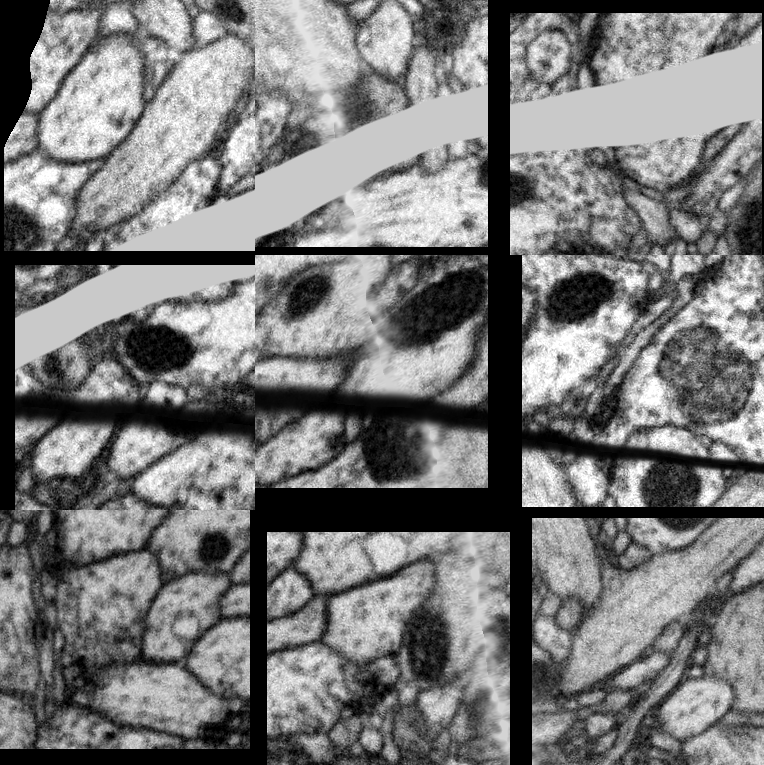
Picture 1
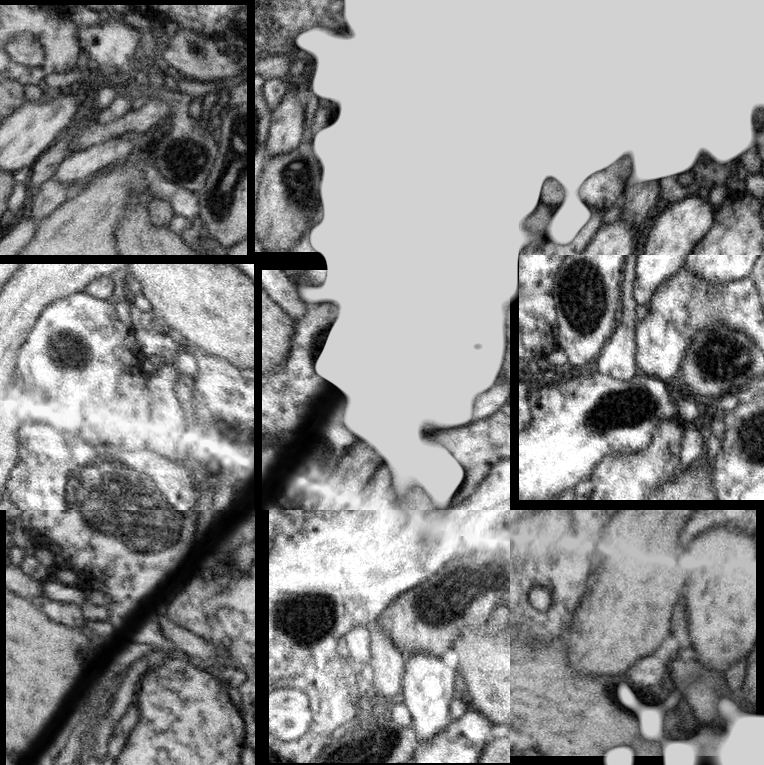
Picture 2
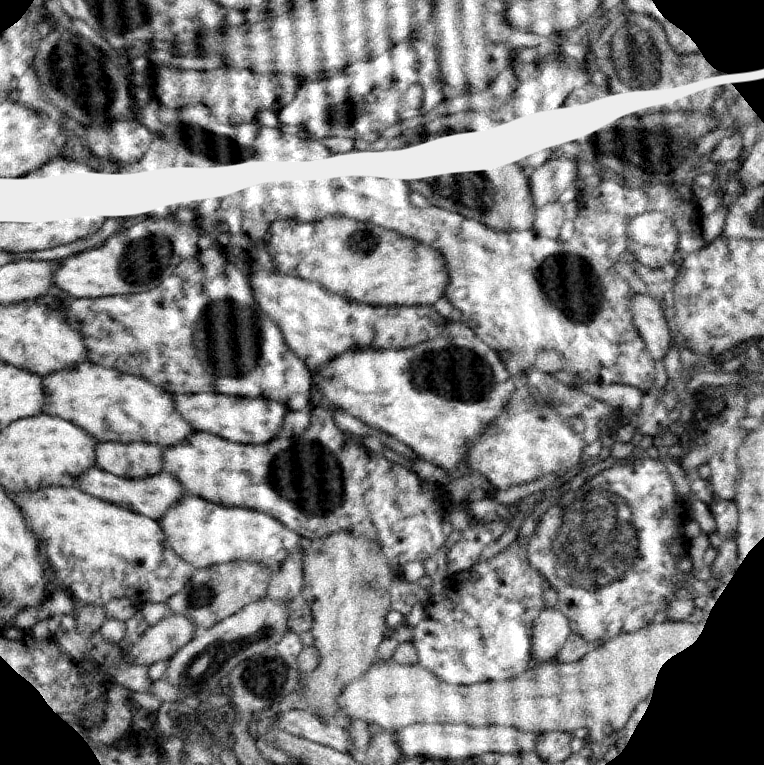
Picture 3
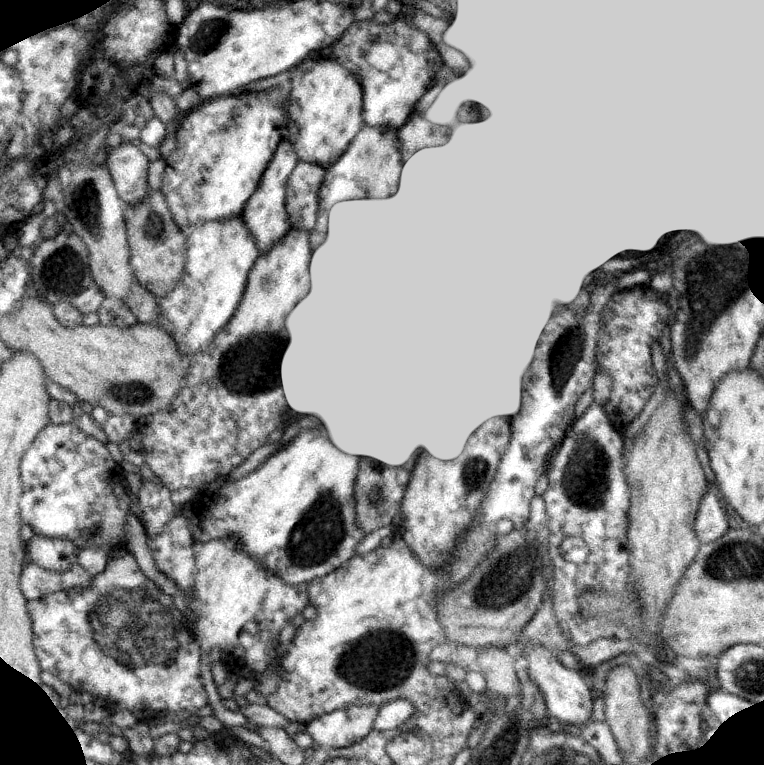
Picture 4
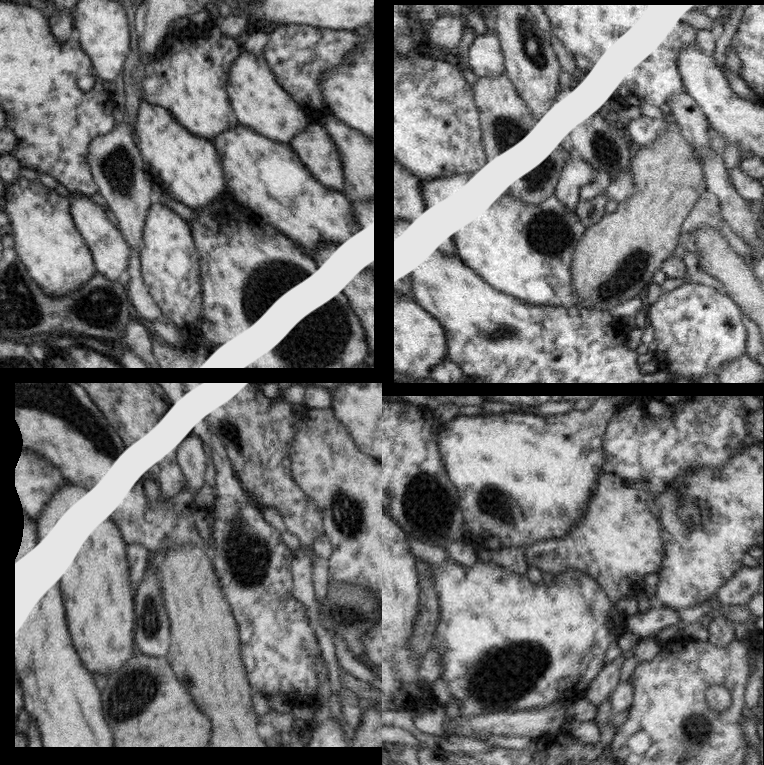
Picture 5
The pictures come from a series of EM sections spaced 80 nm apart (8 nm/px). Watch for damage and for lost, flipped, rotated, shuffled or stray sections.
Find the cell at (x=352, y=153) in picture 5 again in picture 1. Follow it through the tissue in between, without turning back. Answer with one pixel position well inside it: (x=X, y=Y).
(x=309, y=624)

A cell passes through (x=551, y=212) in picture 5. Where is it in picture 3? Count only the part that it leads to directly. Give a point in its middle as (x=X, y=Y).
(x=201, y=532)

